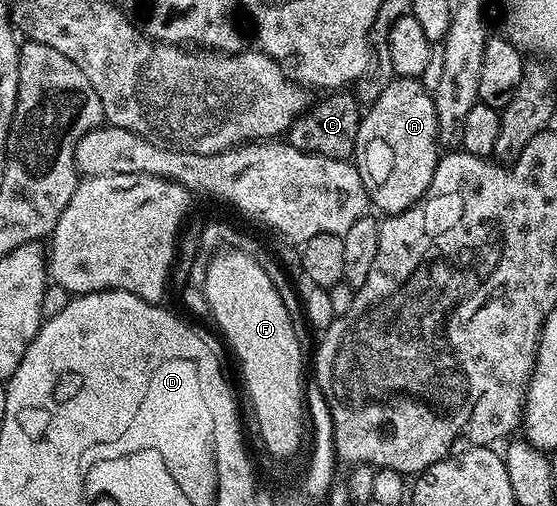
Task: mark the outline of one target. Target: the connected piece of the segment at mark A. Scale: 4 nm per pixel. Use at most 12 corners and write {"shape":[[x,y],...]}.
{"shape":[[396,76],[353,164],[383,215],[423,200],[441,156],[435,98]]}

